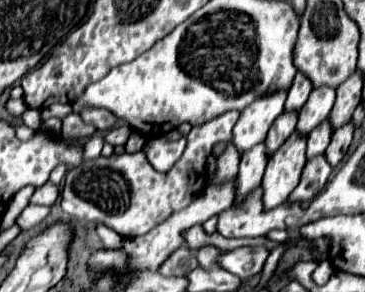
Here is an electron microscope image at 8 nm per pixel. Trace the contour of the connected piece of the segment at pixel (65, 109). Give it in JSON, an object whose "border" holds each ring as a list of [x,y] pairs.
{"border":[[[55,103],[48,108],[45,108],[44,110],[41,111],[41,117],[42,121],[46,121],[49,118],[59,118],[62,119],[65,116],[70,114],[72,112],[72,106],[71,104],[60,104],[60,103]]]}

